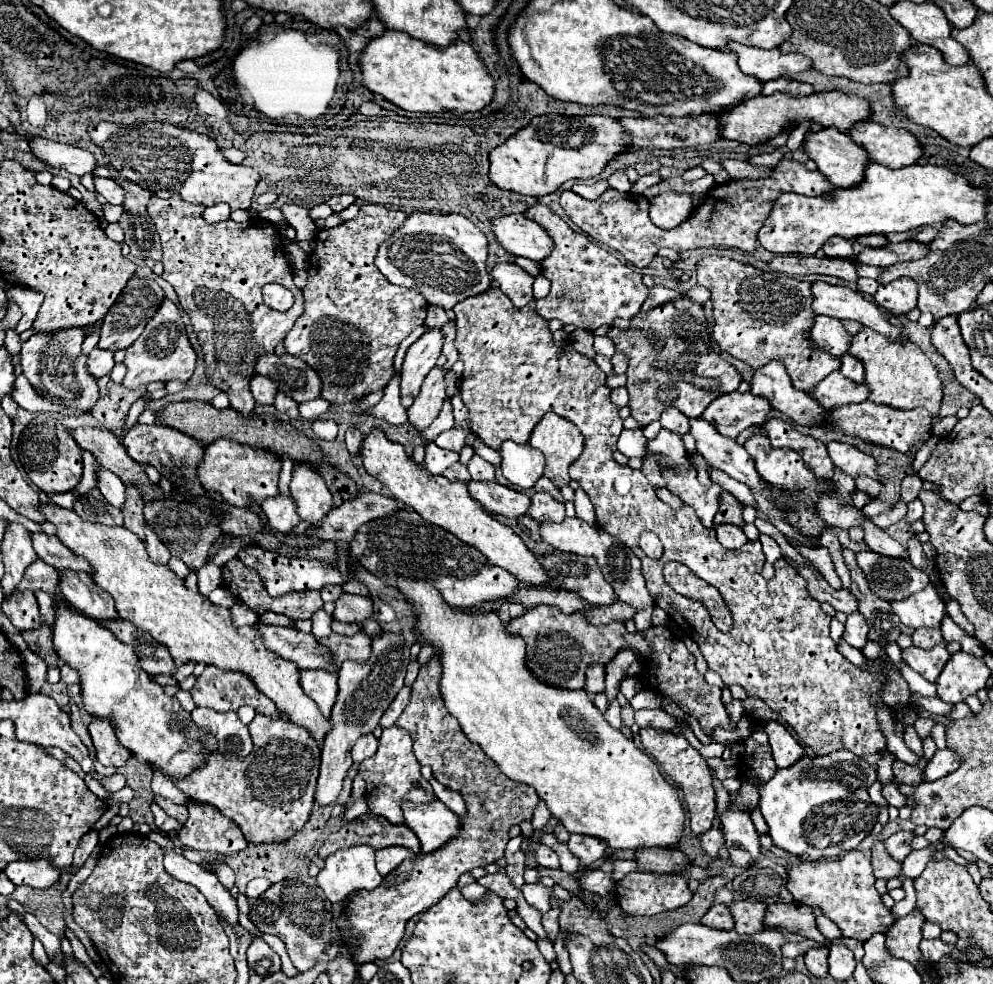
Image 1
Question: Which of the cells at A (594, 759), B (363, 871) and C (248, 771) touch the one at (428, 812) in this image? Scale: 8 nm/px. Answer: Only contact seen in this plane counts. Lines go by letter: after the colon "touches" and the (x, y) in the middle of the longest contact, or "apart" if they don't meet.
A: apart
B: apart
C: apart

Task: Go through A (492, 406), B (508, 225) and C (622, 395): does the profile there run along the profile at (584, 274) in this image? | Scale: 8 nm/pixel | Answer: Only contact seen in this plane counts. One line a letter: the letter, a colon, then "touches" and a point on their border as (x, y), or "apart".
A: touches (538, 312)
B: touches (545, 231)
C: apart

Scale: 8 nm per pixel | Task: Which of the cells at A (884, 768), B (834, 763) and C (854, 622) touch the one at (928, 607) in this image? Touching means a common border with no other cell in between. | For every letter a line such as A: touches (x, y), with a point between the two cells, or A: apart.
A: apart
B: apart
C: apart

